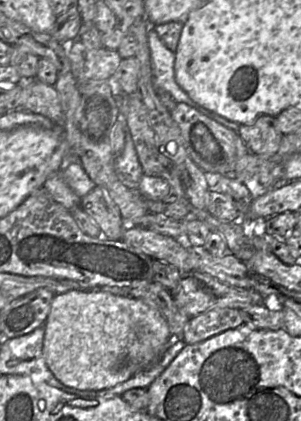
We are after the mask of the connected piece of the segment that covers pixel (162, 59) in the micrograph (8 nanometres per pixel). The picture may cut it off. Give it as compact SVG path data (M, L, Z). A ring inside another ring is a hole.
M150 29L147 44L151 53L154 87L168 92L176 102L183 102L198 109L198 105L179 86L175 79L176 55L163 43L157 33Z

